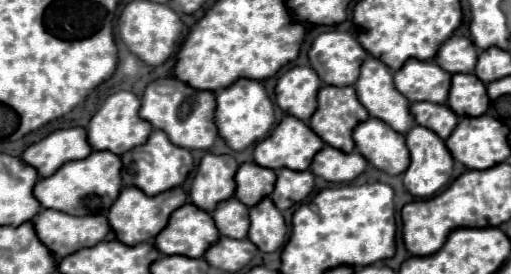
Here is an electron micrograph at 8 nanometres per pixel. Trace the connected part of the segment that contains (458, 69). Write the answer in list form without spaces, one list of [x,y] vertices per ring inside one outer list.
[[[453,35],[441,45],[435,61],[449,73],[471,73],[477,65],[477,57],[479,53],[471,39]]]

